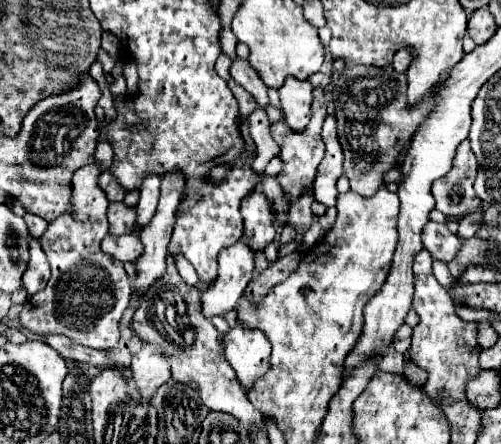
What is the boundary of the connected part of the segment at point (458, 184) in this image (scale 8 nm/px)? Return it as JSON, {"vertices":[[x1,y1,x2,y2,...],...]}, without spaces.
{"vertices":[[463,142,455,154,453,168,433,184,433,196,437,200,437,210,447,218,461,218,481,208,481,202,473,190,477,176,477,160,469,150,469,142]]}

